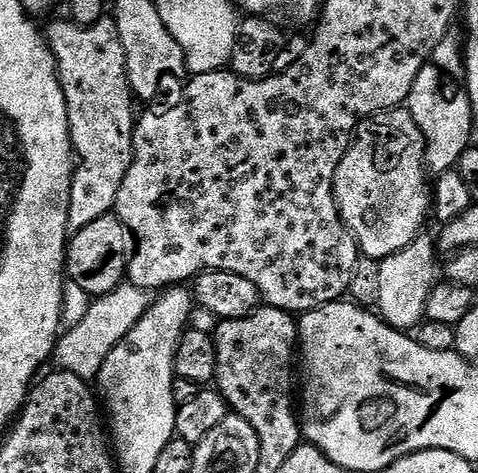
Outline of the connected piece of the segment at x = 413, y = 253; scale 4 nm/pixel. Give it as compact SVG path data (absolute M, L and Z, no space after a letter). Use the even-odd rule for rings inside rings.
M424 231L409 247L389 255L378 262L379 274L375 277L375 301L379 304L378 316L383 318L386 325L400 331L414 331L425 320L425 303L435 289L435 253L437 241L430 232Z

